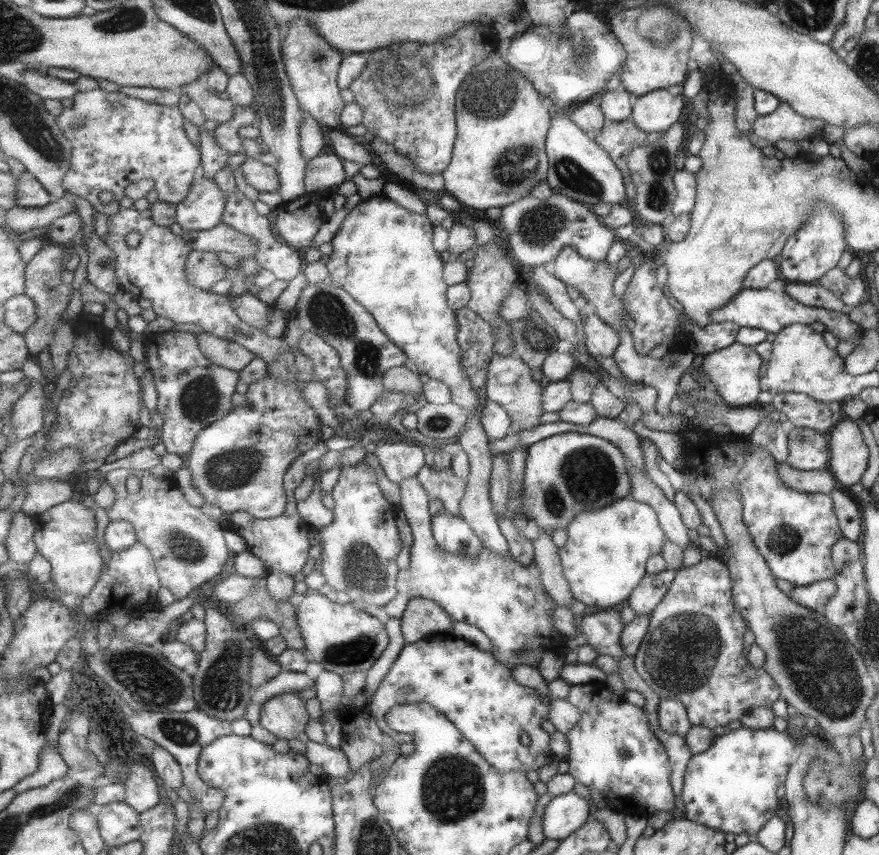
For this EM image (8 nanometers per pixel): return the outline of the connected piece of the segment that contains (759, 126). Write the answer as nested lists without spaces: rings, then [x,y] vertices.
[[[781,101],[781,103],[777,106],[777,109],[774,110],[774,112],[771,112],[765,115],[759,115],[756,118],[753,124],[753,134],[755,138],[765,138],[767,141],[769,140],[770,143],[772,143],[772,149],[773,149],[773,144],[778,143],[778,141],[782,141],[782,139],[799,143],[799,142],[804,141],[805,139],[817,138],[820,135],[822,135],[822,128],[824,128],[823,120],[816,119],[816,118],[806,118],[805,116],[800,116],[798,112],[792,109],[792,106],[790,106],[788,102]]]

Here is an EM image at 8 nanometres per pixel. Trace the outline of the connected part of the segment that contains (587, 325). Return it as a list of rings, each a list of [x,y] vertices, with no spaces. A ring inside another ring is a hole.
[[[586,316],[583,330],[586,333],[586,348],[592,357],[610,358],[614,356],[620,344],[618,331],[606,324],[600,316]]]

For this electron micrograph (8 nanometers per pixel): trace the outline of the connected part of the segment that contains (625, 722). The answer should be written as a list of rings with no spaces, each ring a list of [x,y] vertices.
[[[604,683],[572,685],[568,700],[578,706],[582,712],[580,723],[568,734],[571,747],[570,773],[577,782],[601,792],[608,804],[608,809],[617,812],[642,814],[642,816],[649,816],[653,812],[672,813],[676,808],[676,802],[671,784],[670,759],[668,759],[665,746],[650,729],[645,712],[638,705],[627,701],[624,696],[608,692],[608,687]]]

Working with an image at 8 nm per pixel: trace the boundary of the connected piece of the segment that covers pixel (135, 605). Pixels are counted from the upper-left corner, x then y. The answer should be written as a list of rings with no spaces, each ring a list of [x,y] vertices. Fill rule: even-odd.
[[[138,541],[126,551],[114,551],[111,562],[107,564],[102,579],[96,585],[96,588],[90,596],[80,601],[81,617],[88,617],[93,620],[110,620],[111,614],[120,614],[128,616],[162,610],[158,602],[160,600],[160,588],[163,586],[163,580],[159,574],[157,563],[152,552],[145,546],[146,544]]]

